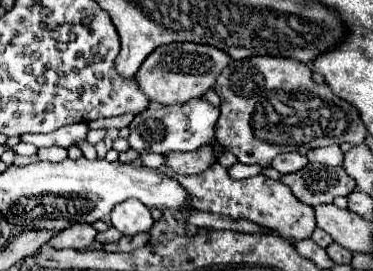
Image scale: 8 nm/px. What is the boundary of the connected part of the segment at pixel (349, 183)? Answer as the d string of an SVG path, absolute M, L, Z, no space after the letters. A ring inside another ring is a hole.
M307 164L305 168L285 174L281 178L287 184L297 200L307 206L331 204L337 196L349 196L355 190L355 180L341 168Z

